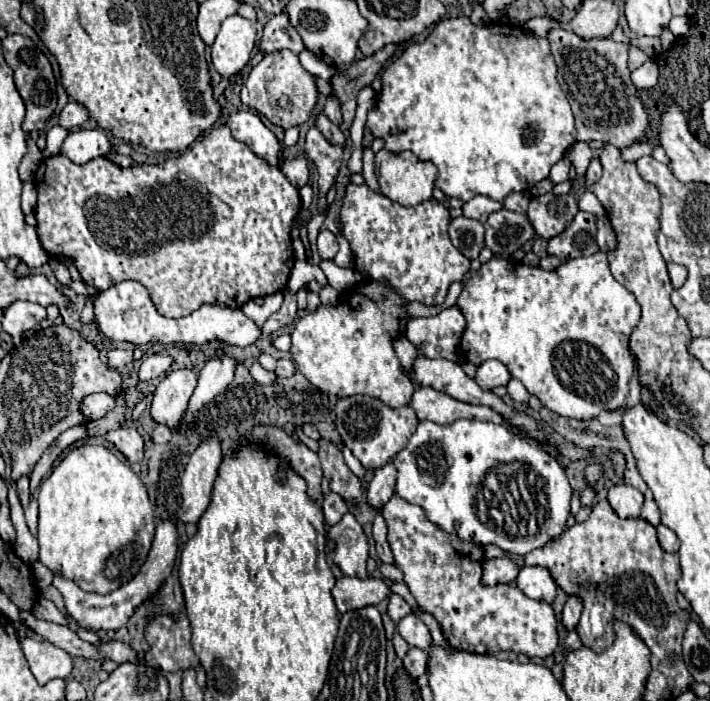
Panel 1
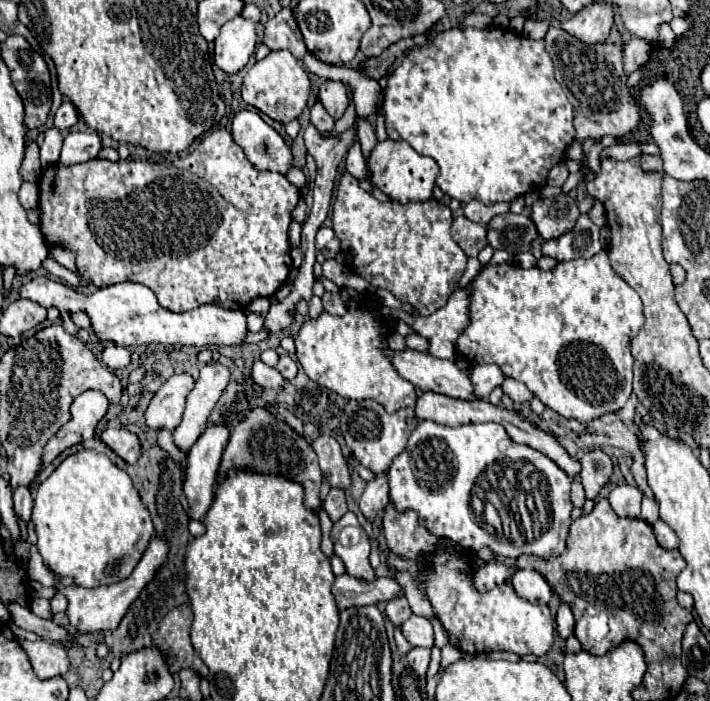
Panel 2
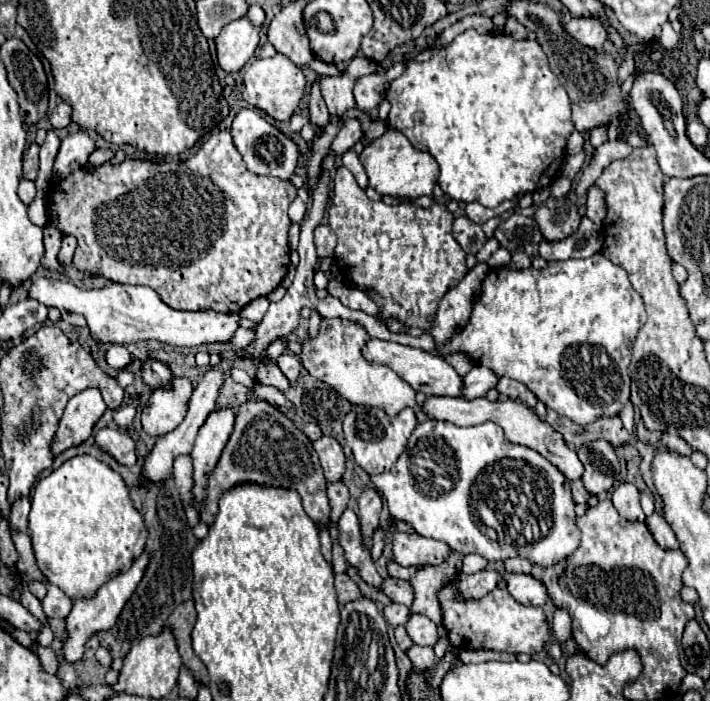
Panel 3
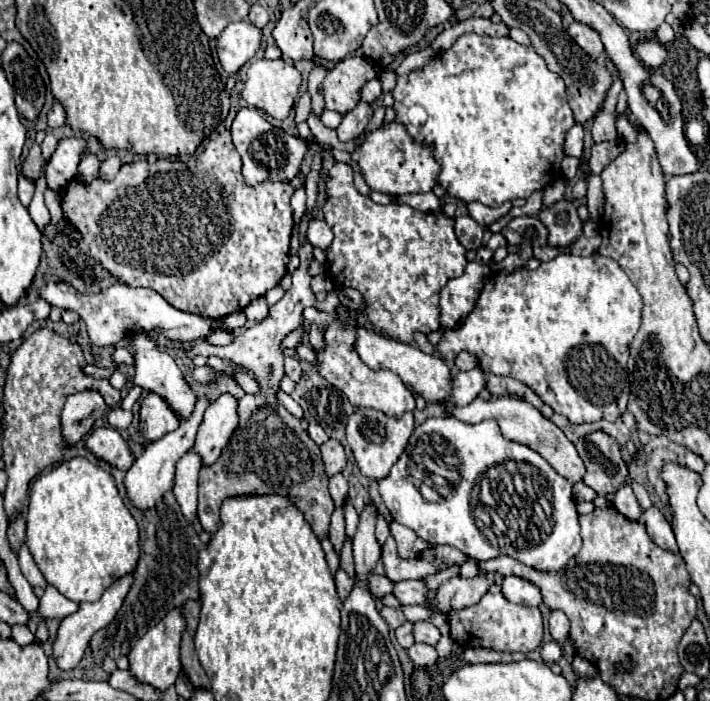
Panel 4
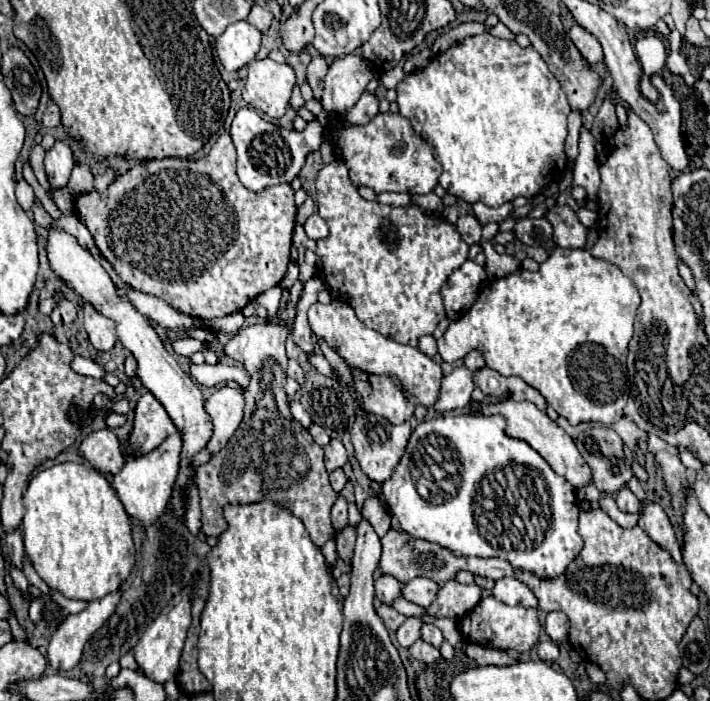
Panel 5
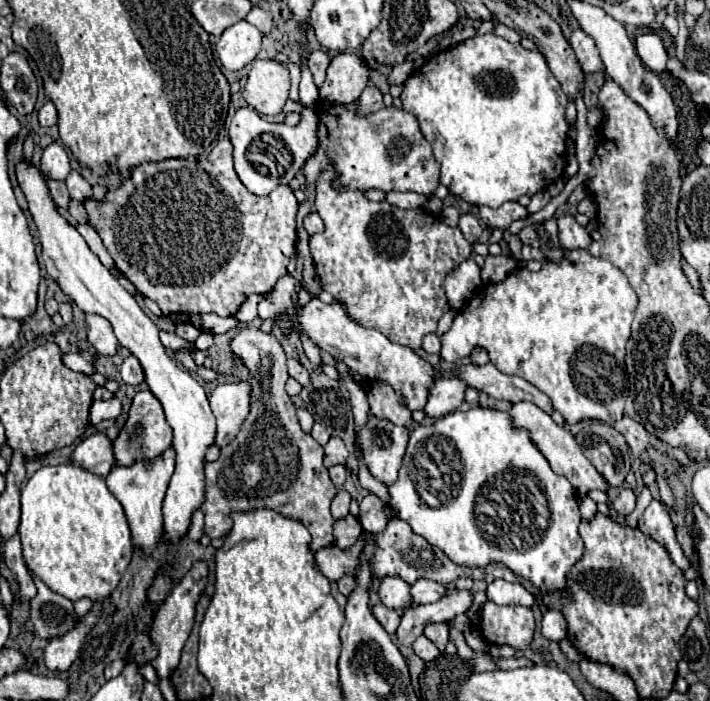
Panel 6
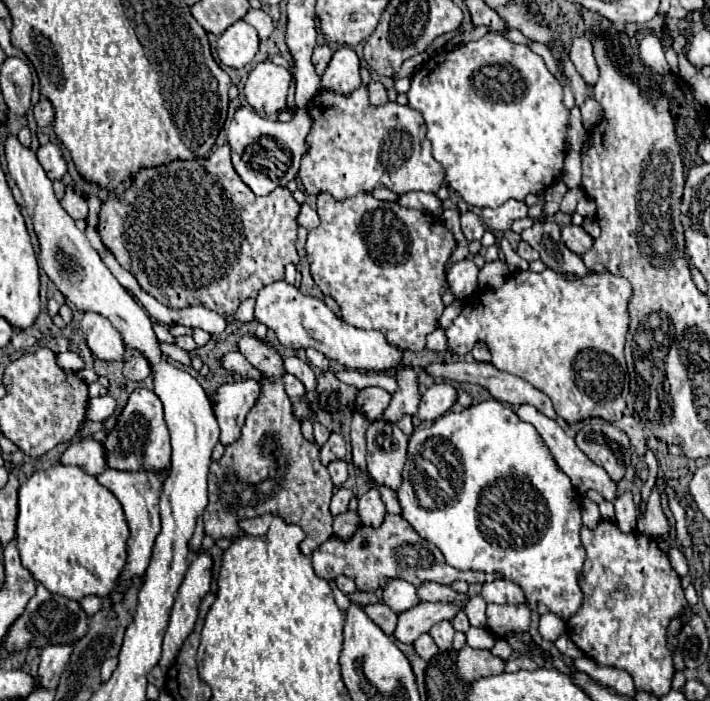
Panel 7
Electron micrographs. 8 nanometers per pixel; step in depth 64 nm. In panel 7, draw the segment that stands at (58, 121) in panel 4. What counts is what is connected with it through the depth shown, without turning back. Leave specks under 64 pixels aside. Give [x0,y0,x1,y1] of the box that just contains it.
[32,96,54,126]

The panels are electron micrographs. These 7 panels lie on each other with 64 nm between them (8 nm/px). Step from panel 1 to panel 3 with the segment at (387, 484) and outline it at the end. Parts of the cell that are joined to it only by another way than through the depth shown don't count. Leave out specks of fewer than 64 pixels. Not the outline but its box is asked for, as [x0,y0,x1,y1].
[360,490,382,548]

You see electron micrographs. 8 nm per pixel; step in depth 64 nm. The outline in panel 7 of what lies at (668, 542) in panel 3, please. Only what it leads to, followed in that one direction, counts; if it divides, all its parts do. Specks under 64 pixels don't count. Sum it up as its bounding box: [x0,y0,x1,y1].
[638,482,688,578]

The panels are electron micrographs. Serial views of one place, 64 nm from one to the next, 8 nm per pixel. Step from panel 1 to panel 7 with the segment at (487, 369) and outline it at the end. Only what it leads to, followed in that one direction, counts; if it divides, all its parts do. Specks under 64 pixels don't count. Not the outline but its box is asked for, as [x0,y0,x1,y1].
[416,384,456,422]

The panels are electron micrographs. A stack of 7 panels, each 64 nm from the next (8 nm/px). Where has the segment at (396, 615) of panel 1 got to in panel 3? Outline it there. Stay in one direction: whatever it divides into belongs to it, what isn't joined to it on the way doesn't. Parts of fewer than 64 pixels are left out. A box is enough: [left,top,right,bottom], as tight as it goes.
[384,604,410,626]

